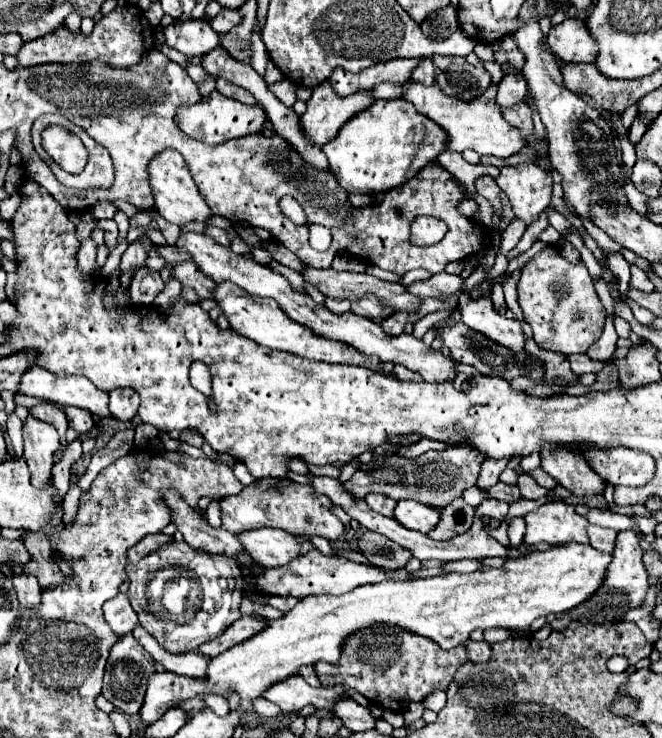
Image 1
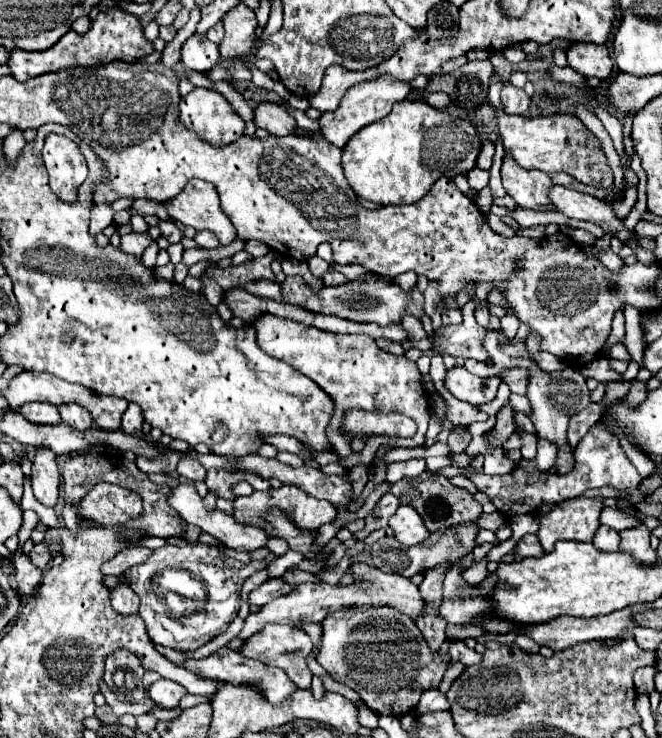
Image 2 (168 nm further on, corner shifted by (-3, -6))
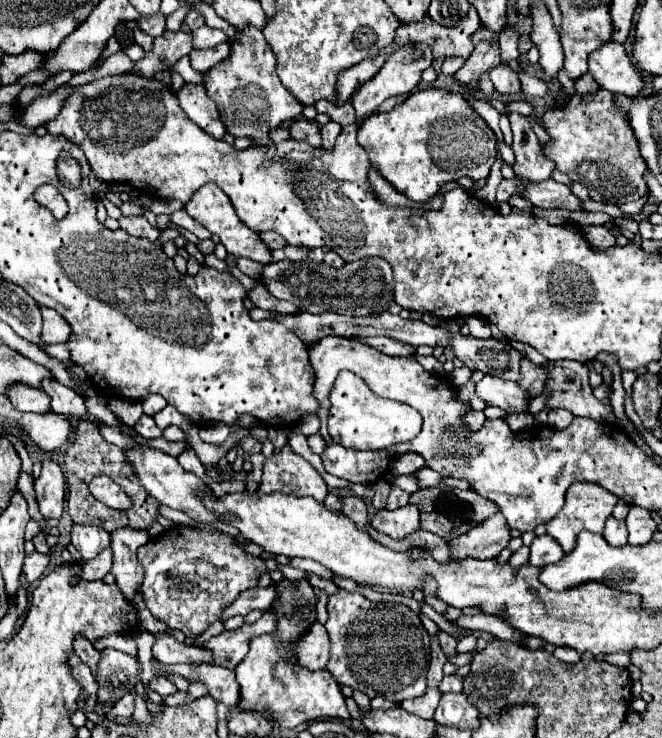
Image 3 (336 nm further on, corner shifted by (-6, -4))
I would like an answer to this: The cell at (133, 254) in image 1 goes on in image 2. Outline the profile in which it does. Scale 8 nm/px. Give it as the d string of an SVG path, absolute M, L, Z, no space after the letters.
M128 233L128 235L122 235L122 245L120 249L126 251L128 255L134 255L136 259L142 257L144 249L152 243L154 239L148 235L148 233Z

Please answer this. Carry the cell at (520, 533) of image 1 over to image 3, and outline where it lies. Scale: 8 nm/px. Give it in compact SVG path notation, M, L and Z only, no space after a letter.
M541 535L541 537L537 537L537 539L533 541L533 545L531 545L529 563L531 563L531 565L537 565L537 567L543 567L543 565L561 561L561 557L565 557L563 547L561 547L553 537Z

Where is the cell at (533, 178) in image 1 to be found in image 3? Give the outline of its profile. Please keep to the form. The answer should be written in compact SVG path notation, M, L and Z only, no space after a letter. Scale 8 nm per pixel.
M507 113L509 123L513 129L513 153L517 157L513 171L523 181L545 181L551 177L551 171L555 169L553 161L545 157L543 147L537 139L537 135L531 129L529 117L519 113Z

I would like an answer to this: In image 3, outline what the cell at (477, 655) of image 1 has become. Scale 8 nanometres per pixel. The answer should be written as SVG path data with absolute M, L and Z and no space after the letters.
M439 631L439 633L437 633L437 641L439 641L439 645L441 645L441 649L443 649L445 655L455 655L455 653L457 653L457 651L455 651L457 641L455 641L455 637L451 637L449 633Z

